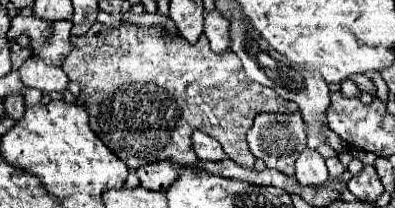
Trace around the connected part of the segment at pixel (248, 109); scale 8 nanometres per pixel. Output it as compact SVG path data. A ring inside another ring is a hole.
M95 22L90 30L85 34L78 37L71 37L73 48L71 53L67 55L67 59L63 61L63 71L67 73L69 79L77 81L81 85L81 95L77 99L77 105L85 107L85 111L89 113L89 123L91 123L91 129L93 133L119 157L127 163L129 169L137 169L145 163L153 163L153 161L163 161L163 159L173 159L175 163L181 163L181 165L191 165L197 161L197 155L191 151L191 133L195 129L201 129L205 133L209 133L213 139L217 139L221 143L221 147L225 149L227 157L229 159L235 159L237 165L243 165L243 167L249 167L253 169L253 163L255 163L255 157L253 153L249 151L247 141L245 141L245 135L247 131L253 127L253 119L255 115L267 111L267 113L295 113L297 111L297 105L287 101L287 99L281 99L279 95L275 95L273 89L265 87L265 85L259 85L259 83L253 83L247 79L243 67L241 67L241 61L239 57L233 53L233 51L223 51L223 53L213 53L209 49L209 41L205 39L205 35L199 37L199 41L195 45L187 43L185 39L181 39L179 35L171 35L167 29L163 27L140 27L130 23L124 23L118 28L109 29L105 25L101 25L99 22Z

